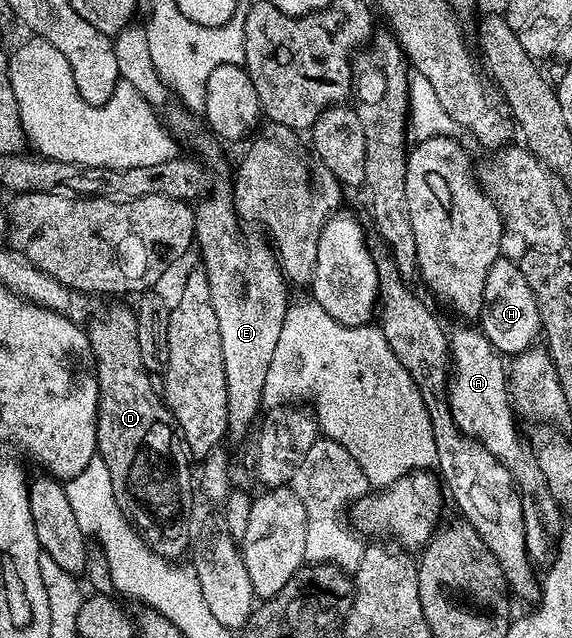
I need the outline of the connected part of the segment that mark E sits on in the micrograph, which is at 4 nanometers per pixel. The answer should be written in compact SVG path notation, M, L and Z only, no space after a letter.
M229 193L212 195L202 198L196 204L193 234L196 246L198 248L201 246L201 259L205 262L203 270L209 276L211 305L215 309L215 317L219 317L219 341L223 341L223 369L227 377L227 425L229 426L227 435L228 438L241 439L249 430L250 432L254 430L262 410L263 381L266 380L267 369L270 368L271 357L274 356L275 345L278 344L284 315L291 304L291 297L289 297L291 287L281 272L281 262L278 261L277 252L272 246L260 234L249 235L246 239L241 236L241 231L237 228L239 216L233 195Z

